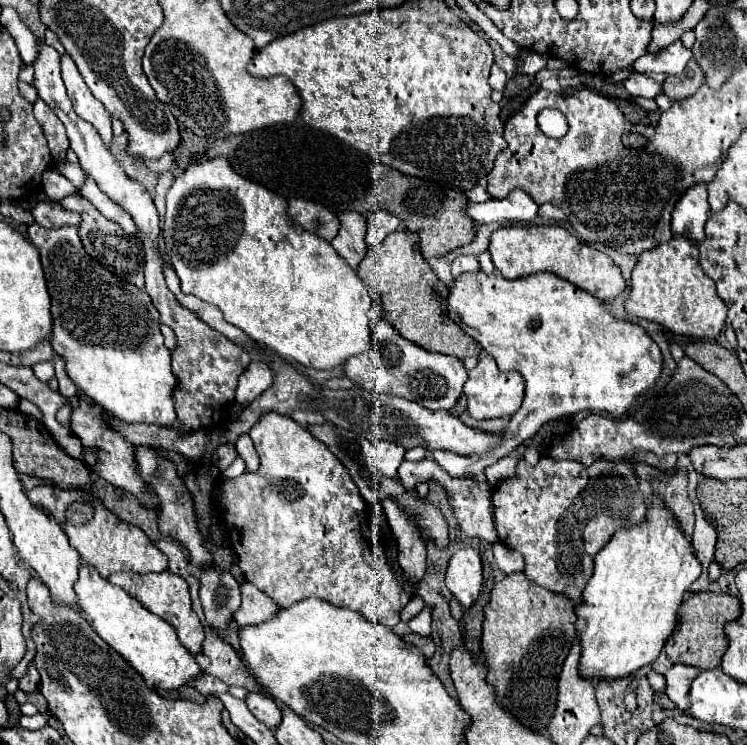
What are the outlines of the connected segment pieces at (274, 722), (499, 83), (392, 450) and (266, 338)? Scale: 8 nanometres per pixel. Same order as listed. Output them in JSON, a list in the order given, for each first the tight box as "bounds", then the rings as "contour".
[{"bounds":[246,692,280,728],"contour":[[[250,692],[246,696],[246,706],[268,728],[276,728],[278,726],[280,708],[278,708],[278,704],[276,704],[276,700],[272,696],[268,696],[264,692]]]},{"bounds":[488,64,506,90],"contour":[[[494,64],[492,66],[492,72],[490,72],[490,78],[488,78],[488,84],[492,86],[492,90],[504,90],[504,84],[506,84],[506,74],[504,74],[504,70],[498,66],[498,64]]]},{"bounds":[372,442,404,478],"contour":[[[374,442],[374,456],[372,456],[372,466],[378,468],[378,472],[386,478],[394,478],[400,462],[404,460],[404,450],[402,446],[394,446],[394,442]]]},{"bounds":[162,158,372,370],"contour":[[[226,158],[194,162],[176,176],[166,194],[162,236],[184,294],[214,304],[226,322],[242,328],[250,338],[280,356],[310,368],[330,370],[370,348],[368,310],[372,300],[356,270],[336,254],[330,242],[308,234],[298,222],[290,220],[286,206],[284,196],[240,176]]]}]

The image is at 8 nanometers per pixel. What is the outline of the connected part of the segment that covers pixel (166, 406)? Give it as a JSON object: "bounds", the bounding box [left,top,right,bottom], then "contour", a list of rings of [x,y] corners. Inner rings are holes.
{"bounds":[28,222,180,426],"contour":[[[34,222],[28,226],[28,240],[40,248],[40,260],[48,280],[54,312],[52,346],[56,354],[64,356],[66,372],[78,390],[124,422],[172,426],[178,420],[174,410],[174,392],[180,382],[172,372],[170,350],[164,346],[164,338],[160,334],[160,314],[150,296],[134,284],[118,280],[92,260],[82,250],[78,230],[72,226],[48,230]]]}

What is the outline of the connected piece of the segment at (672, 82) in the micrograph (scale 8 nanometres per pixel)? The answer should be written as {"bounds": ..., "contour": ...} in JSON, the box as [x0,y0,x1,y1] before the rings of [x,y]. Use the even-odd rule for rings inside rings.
{"bounds":[662,62,704,100],"contour":[[[690,62],[686,66],[684,74],[680,74],[680,76],[668,76],[664,80],[662,88],[664,88],[664,94],[668,98],[672,98],[672,100],[686,98],[686,96],[694,94],[702,86],[702,78],[704,78],[704,74],[702,74],[700,66],[696,62]]]}

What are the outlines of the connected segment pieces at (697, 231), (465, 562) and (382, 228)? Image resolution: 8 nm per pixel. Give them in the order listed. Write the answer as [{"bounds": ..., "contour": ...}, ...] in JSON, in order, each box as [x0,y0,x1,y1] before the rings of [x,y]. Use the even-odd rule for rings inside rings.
[{"bounds":[672,184,710,242],"contour":[[[704,184],[690,186],[674,206],[672,232],[684,234],[694,242],[702,242],[708,212],[710,212],[710,206],[706,198],[706,186]]]},{"bounds":[446,548,482,608],"contour":[[[464,548],[452,554],[446,572],[446,586],[464,608],[470,608],[482,588],[482,564],[476,548]]]},{"bounds":[366,210,400,246],"contour":[[[376,210],[368,216],[368,232],[366,232],[366,244],[368,246],[380,246],[382,240],[396,232],[400,228],[400,220],[386,212],[386,210]]]}]

